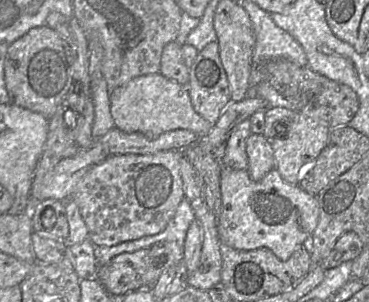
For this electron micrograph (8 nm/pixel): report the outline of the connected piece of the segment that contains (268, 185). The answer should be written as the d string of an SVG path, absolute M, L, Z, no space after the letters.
M222 166L222 209L217 220L221 243L238 250L269 248L280 260L286 261L298 245L312 235L319 219L317 197L304 191L299 184L286 183L273 168L258 182L249 178L247 170Z

